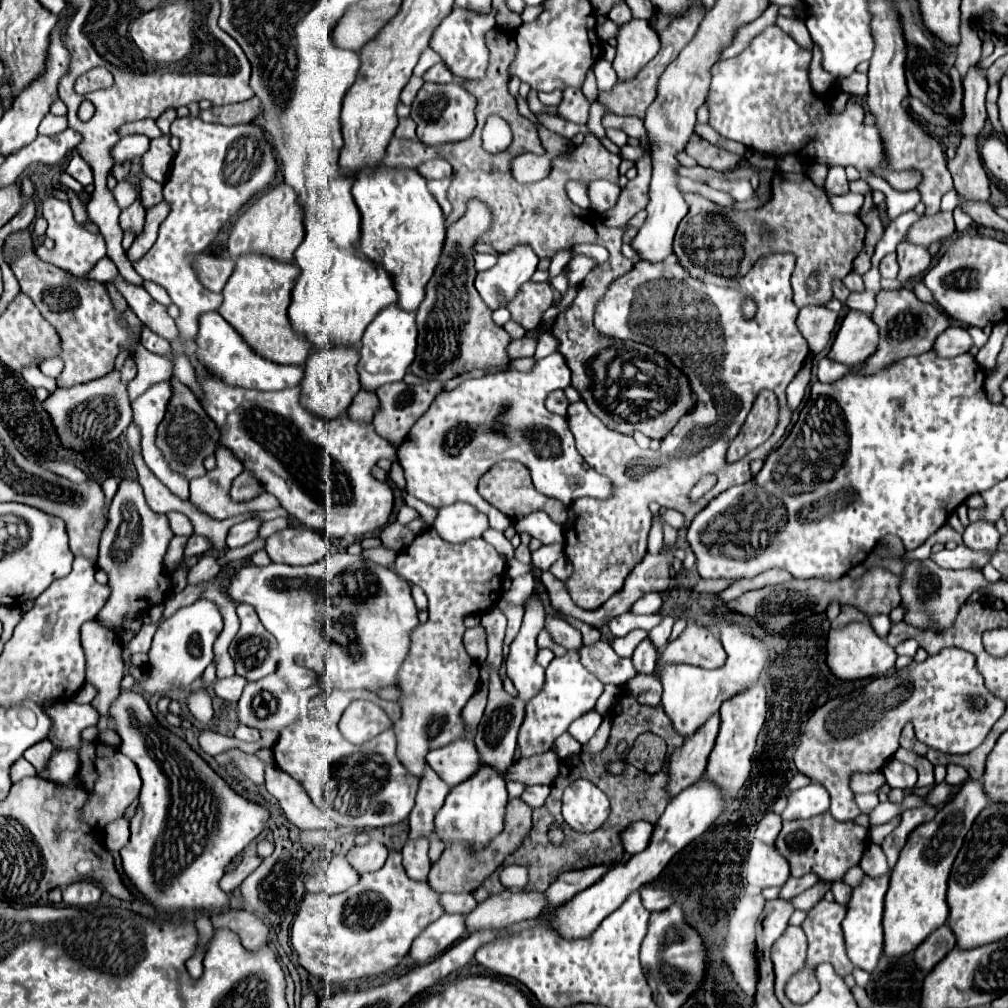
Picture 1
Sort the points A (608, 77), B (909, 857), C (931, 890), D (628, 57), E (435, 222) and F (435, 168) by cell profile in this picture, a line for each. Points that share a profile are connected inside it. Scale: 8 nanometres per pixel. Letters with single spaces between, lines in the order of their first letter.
A
B C
D
E
F

